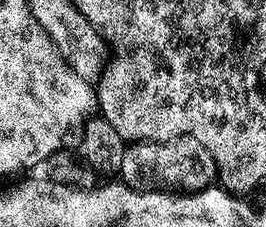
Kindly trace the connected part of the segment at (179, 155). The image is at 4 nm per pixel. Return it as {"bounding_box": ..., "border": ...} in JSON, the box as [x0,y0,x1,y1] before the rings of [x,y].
{"bounding_box":[119,135,217,193],"border":[[[175,135],[170,141],[161,143],[128,143],[122,153],[119,178],[127,187],[138,187],[142,191],[175,191],[191,193],[213,186],[217,178],[216,166],[210,153],[194,137]]]}

